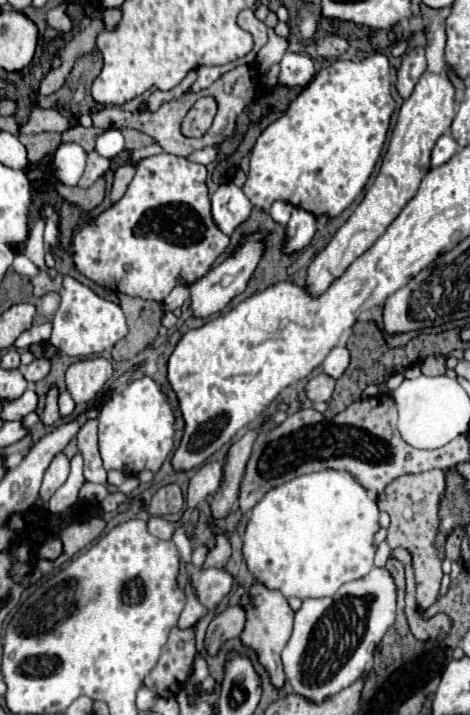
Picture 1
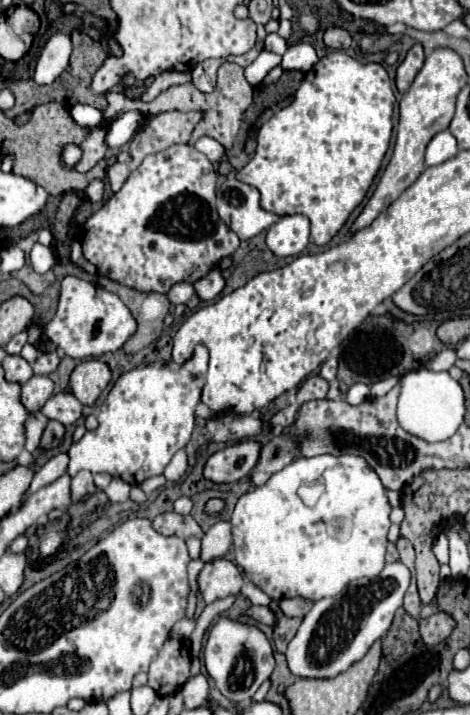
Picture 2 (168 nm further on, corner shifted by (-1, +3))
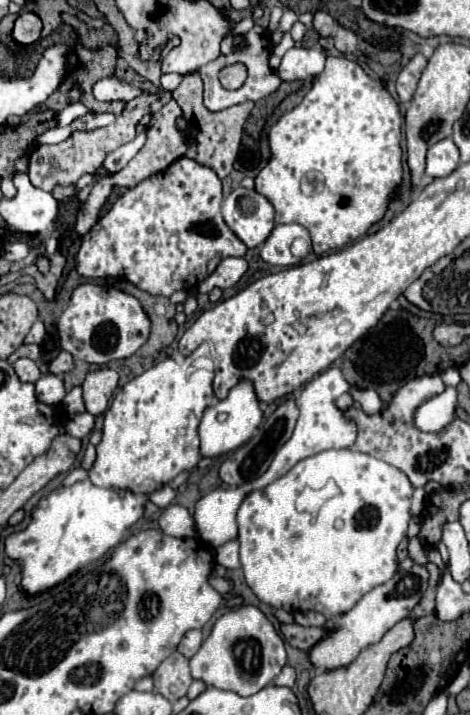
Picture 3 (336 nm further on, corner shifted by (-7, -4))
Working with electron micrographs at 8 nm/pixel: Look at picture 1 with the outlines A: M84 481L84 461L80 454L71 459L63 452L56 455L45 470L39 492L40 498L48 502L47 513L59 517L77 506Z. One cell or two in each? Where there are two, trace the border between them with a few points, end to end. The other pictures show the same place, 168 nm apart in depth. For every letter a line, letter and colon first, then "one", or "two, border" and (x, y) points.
A: two, border (70, 459), (69, 472), (66, 479), (48, 501)

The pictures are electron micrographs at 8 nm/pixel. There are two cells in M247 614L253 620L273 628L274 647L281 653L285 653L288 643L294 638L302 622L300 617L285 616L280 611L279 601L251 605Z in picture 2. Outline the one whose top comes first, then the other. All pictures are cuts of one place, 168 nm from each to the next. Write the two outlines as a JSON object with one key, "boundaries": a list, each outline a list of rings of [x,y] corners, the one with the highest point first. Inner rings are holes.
{"boundaries":[[[[279,601],[268,602],[277,618],[277,626],[273,628],[274,647],[281,653],[285,653],[288,643],[294,638],[302,619],[300,617],[285,616],[280,611]]],[[[262,603],[261,605],[251,605],[247,610],[247,614],[255,621],[261,624],[274,628],[277,626],[276,614],[269,608],[268,604]]]]}

